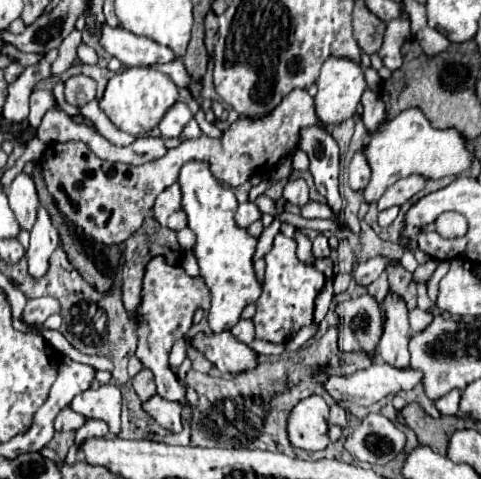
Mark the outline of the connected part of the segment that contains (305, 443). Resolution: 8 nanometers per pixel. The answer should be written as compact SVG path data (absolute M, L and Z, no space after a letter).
M306 397L290 413L288 437L294 447L306 451L322 451L330 443L328 439L328 405L322 397Z

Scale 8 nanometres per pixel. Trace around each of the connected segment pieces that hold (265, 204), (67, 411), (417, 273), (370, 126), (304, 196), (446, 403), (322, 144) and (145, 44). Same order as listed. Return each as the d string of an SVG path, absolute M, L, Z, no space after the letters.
M262 194L255 200L256 205L260 209L261 213L268 213L272 216L277 215L276 202L266 195Z
M64 407L54 421L54 429L56 431L76 431L84 425L84 421L86 421L86 417L74 413L70 407Z
M430 258L425 264L419 265L413 273L414 281L427 283L437 266L437 260L432 258Z
M366 89L364 95L362 95L362 105L364 105L364 111L362 111L362 121L364 121L364 127L368 131L368 135L376 133L384 121L386 121L386 105L384 101L378 97L378 93Z
M304 179L288 181L284 187L284 199L288 203L294 203L298 207L304 207L308 203L308 185Z
M454 389L436 401L436 409L445 416L456 415L459 412L461 391Z
M306 127L300 131L298 149L302 149L310 159L310 173L314 177L316 189L326 197L332 211L338 215L342 209L342 199L338 195L338 145L326 127Z
M108 23L102 25L100 45L116 59L122 61L126 67L134 65L154 65L154 63L168 63L174 59L174 53L168 47L162 47L146 37L138 37L122 27L110 27Z

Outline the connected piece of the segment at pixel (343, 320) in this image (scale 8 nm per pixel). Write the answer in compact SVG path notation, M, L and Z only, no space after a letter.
M372 295L338 303L338 349L344 353L362 351L368 357L376 355L382 327L386 321L382 305Z

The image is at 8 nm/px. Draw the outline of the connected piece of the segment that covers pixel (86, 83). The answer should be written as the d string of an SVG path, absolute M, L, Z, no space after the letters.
M72 75L68 81L66 81L66 101L70 105L76 105L76 107L82 107L90 101L96 99L96 81L86 77L86 75Z

